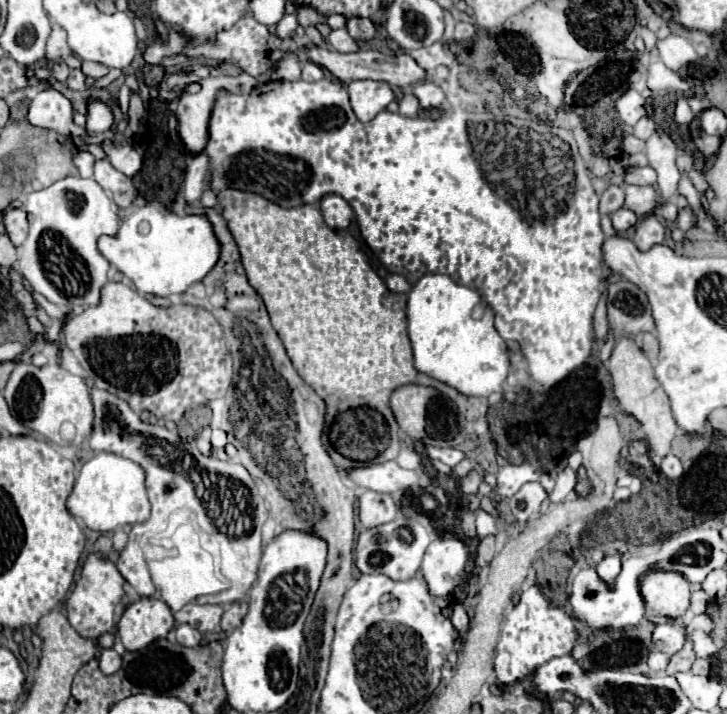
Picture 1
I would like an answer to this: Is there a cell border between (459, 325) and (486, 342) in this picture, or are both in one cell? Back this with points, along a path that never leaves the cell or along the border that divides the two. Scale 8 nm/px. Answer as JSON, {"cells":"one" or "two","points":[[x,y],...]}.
{"cells":"one","points":[[482,351]]}

